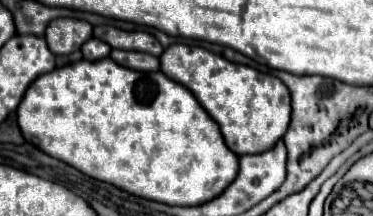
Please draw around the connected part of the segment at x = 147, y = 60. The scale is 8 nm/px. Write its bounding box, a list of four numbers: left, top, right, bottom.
[109,49,159,73]

